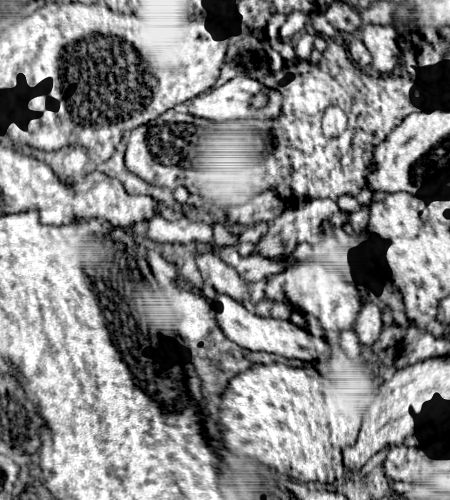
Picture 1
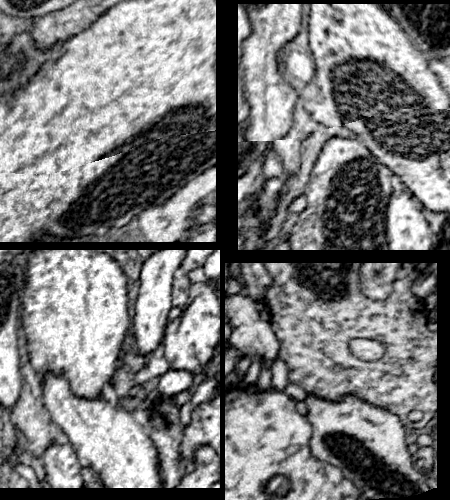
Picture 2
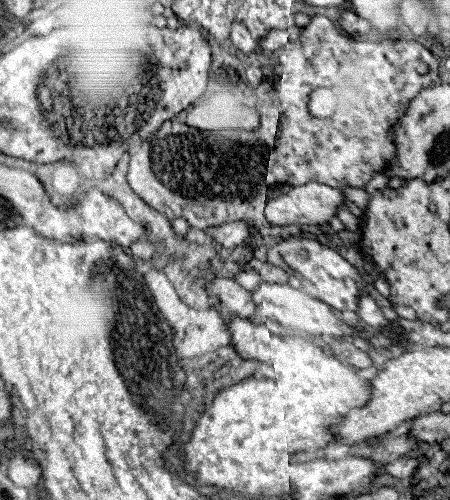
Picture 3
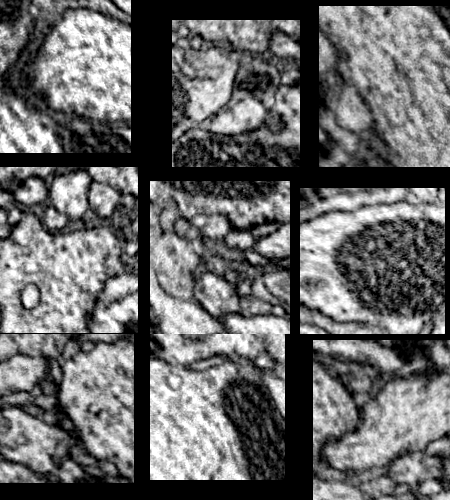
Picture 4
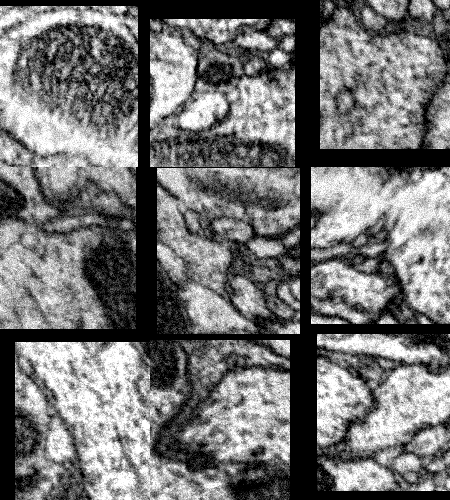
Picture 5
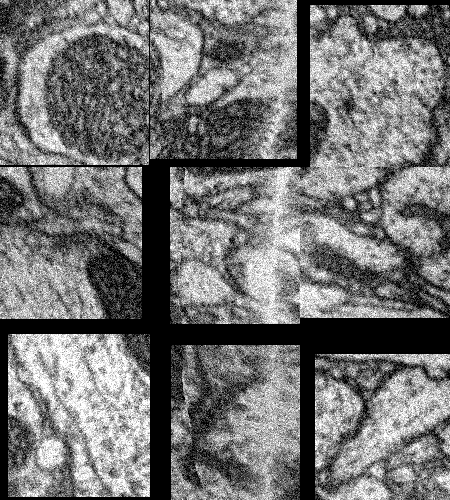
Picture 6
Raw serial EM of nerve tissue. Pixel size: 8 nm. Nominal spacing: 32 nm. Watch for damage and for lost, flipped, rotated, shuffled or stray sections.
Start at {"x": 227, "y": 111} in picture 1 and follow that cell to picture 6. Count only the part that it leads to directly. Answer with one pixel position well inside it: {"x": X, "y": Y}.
{"x": 216, "y": 84}

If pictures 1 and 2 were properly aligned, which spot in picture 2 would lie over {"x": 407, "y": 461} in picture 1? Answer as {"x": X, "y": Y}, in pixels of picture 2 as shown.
{"x": 68, "y": 477}

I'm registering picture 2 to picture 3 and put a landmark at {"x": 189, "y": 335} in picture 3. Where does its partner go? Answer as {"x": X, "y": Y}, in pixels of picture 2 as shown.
{"x": 161, "y": 217}

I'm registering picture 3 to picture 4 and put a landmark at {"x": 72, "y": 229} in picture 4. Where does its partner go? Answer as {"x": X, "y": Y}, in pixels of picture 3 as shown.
{"x": 380, "y": 36}

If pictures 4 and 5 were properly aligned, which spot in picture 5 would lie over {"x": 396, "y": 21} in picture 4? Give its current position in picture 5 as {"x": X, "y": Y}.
{"x": 104, "y": 362}

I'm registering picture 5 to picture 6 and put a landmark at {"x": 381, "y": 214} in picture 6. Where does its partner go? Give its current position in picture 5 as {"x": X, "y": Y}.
{"x": 391, "y": 243}

